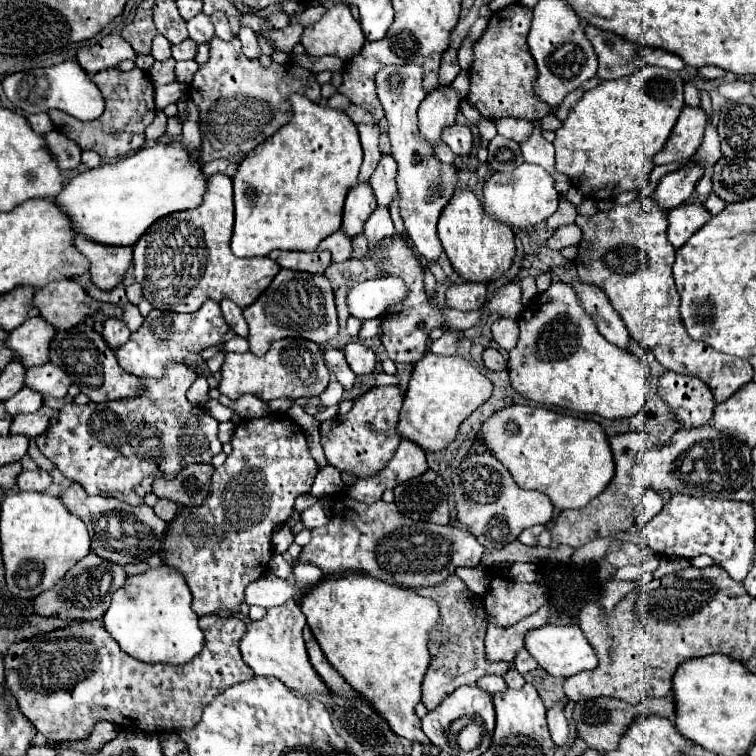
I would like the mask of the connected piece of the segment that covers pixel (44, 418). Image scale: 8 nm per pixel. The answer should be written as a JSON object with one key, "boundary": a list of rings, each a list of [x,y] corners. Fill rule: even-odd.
{"boundary":[[[42,405],[36,413],[30,413],[30,415],[16,415],[12,425],[10,425],[10,433],[14,435],[26,435],[26,437],[36,437],[36,435],[42,435],[48,425],[50,425],[50,419],[54,415],[54,409]]]}

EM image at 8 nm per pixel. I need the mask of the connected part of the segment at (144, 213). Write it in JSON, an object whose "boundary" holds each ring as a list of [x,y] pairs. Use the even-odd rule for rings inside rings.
{"boundary":[[[156,143],[152,147],[142,147],[124,159],[104,163],[96,169],[76,175],[60,191],[60,195],[54,197],[54,201],[68,213],[76,233],[84,233],[88,239],[104,245],[134,245],[156,219],[200,205],[204,199],[206,181],[208,177],[202,173],[200,161],[192,161],[190,151],[182,143]]]}

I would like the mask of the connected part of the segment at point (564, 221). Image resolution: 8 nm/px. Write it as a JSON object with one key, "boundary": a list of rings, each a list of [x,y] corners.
{"boundary":[[[560,201],[556,213],[550,215],[550,219],[546,221],[546,229],[548,229],[548,231],[554,231],[554,229],[558,229],[558,227],[570,225],[570,223],[574,223],[576,215],[578,215],[578,213],[576,213],[576,207],[574,207],[570,201]]]}

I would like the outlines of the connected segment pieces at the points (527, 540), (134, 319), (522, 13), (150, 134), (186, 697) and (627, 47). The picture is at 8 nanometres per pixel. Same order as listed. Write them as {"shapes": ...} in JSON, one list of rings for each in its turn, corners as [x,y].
{"shapes":[[[[544,525],[528,527],[528,529],[524,529],[524,531],[522,531],[522,535],[518,537],[518,541],[520,541],[520,543],[524,543],[524,545],[528,545],[528,547],[534,547],[534,545],[536,545],[536,541],[538,541],[538,535],[540,535],[544,529],[546,529]]],[[[128,303],[126,309],[124,309],[124,325],[126,325],[130,331],[136,331],[136,329],[140,329],[142,323],[144,323],[144,317],[140,315],[140,311],[138,311],[132,303]]],[[[520,3],[508,5],[492,13],[486,33],[474,45],[468,101],[490,121],[496,121],[502,117],[520,117],[520,119],[536,121],[546,117],[548,113],[556,113],[556,109],[540,103],[540,99],[536,99],[536,93],[534,93],[538,71],[526,45],[530,21],[532,21],[530,7],[524,7]]],[[[158,111],[154,121],[146,127],[146,139],[158,139],[166,133],[166,123],[168,123],[168,117],[164,115],[164,111]]],[[[204,615],[200,617],[200,629],[204,633],[202,651],[186,665],[154,665],[136,661],[124,653],[100,621],[72,621],[64,629],[36,635],[36,639],[24,639],[24,643],[12,643],[4,653],[4,685],[12,691],[20,711],[32,721],[36,731],[54,741],[84,741],[98,721],[114,723],[124,731],[134,731],[136,727],[148,735],[192,729],[200,721],[204,705],[212,703],[220,691],[254,677],[254,671],[242,661],[238,647],[244,635],[244,627],[244,621],[238,617]]],[[[586,25],[586,35],[598,55],[598,77],[600,79],[618,79],[626,77],[646,63],[638,55],[638,43],[632,43],[616,33],[602,31],[600,27]]]]}

